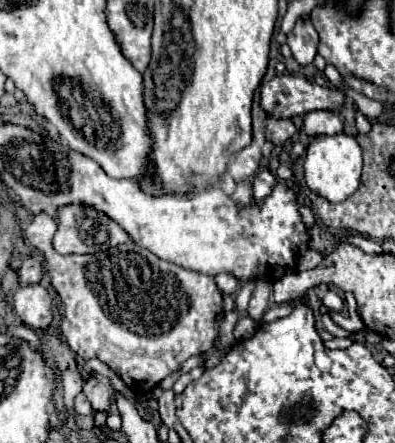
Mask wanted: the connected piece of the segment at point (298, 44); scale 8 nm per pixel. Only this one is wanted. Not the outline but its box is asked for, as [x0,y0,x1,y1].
[288,16,318,66]

